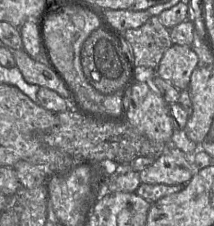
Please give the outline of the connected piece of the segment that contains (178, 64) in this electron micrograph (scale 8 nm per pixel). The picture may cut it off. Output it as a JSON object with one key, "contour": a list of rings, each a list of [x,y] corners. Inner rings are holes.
{"contour":[[[173,44],[164,52],[156,73],[179,91],[188,90],[198,61],[197,54],[190,46]]]}

